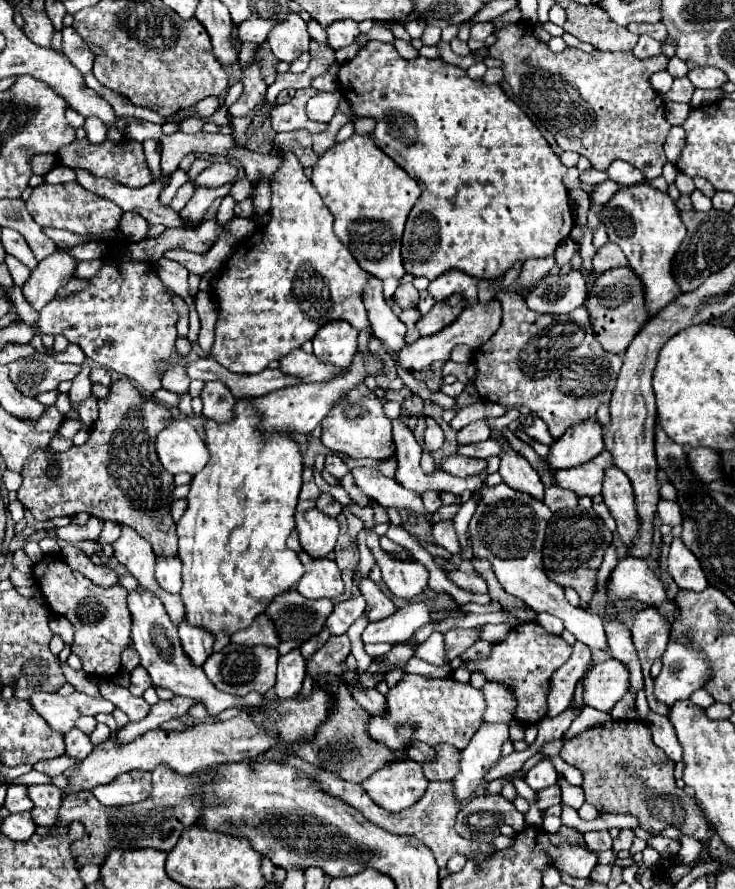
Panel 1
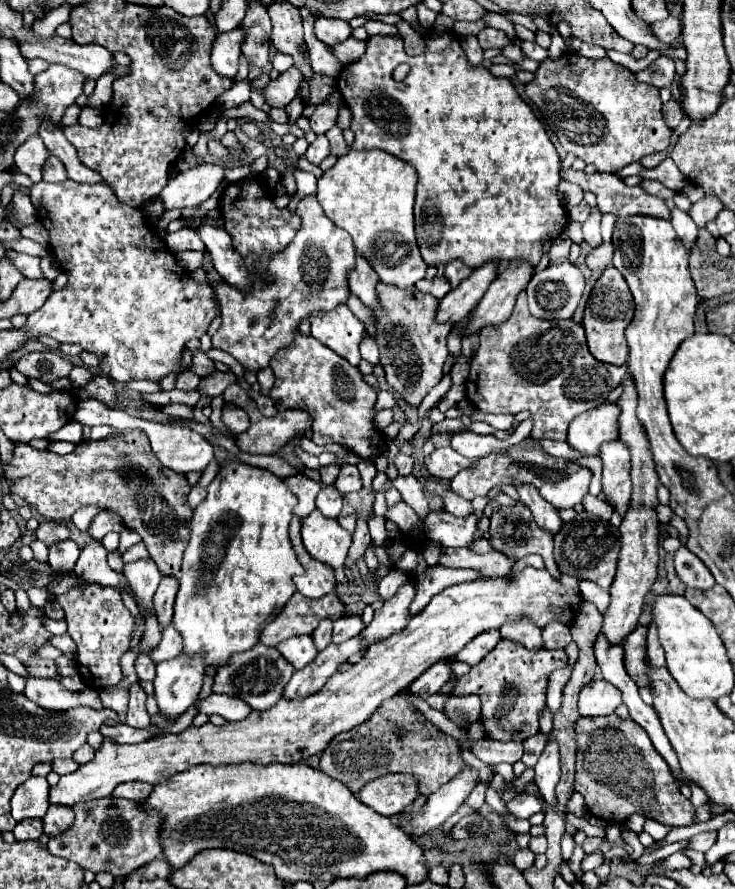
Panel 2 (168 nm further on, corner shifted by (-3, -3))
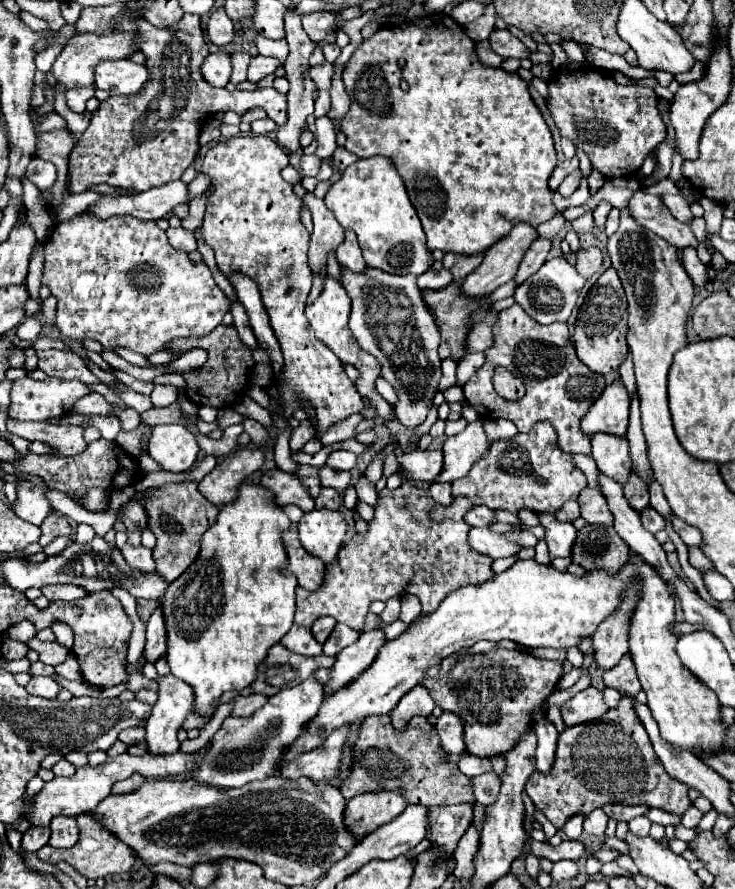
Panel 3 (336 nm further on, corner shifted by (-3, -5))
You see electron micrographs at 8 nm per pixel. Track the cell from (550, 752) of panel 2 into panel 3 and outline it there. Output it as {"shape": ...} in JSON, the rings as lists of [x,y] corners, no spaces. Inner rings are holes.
{"shape":[[[541,718],[535,722],[535,732],[537,732],[537,752],[535,752],[535,760],[537,760],[537,770],[539,772],[549,772],[551,764],[555,760],[555,748],[557,748],[557,736],[559,732],[555,730],[553,722],[549,722],[547,718]]]}

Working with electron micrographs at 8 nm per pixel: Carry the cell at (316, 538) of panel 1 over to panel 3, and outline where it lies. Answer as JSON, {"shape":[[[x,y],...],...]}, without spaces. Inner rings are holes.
{"shape":[[[311,510],[299,520],[299,540],[303,548],[321,558],[325,564],[335,560],[343,538],[347,532],[347,522],[341,512],[333,510]]]}

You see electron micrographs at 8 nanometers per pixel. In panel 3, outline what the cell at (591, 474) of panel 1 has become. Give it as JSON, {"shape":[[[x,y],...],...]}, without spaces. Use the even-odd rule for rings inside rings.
{"shape":[[[537,422],[527,434],[515,434],[509,440],[493,440],[489,444],[489,454],[483,456],[481,460],[477,460],[469,474],[465,478],[459,478],[453,482],[453,494],[465,494],[467,498],[471,498],[471,502],[475,506],[489,506],[493,510],[509,510],[509,512],[519,512],[523,508],[533,510],[535,514],[541,512],[557,512],[567,500],[577,500],[579,492],[587,486],[587,480],[583,476],[583,472],[579,472],[579,468],[575,466],[573,458],[563,452],[557,444],[557,434],[555,428],[549,422]]]}

